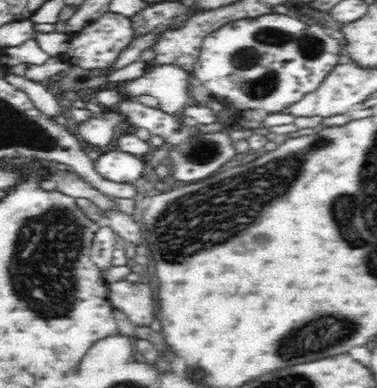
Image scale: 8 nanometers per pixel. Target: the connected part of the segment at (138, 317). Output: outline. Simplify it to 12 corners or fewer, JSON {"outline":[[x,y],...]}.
{"outline":[[119,279],[108,286],[112,306],[135,326],[159,318],[147,284]]}

